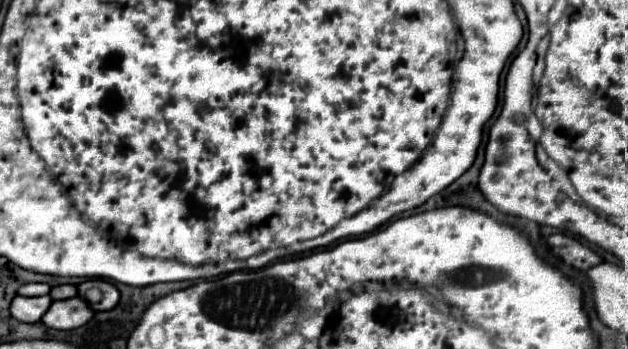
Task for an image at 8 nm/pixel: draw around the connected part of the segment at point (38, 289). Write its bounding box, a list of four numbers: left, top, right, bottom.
[19,283,49,297]

